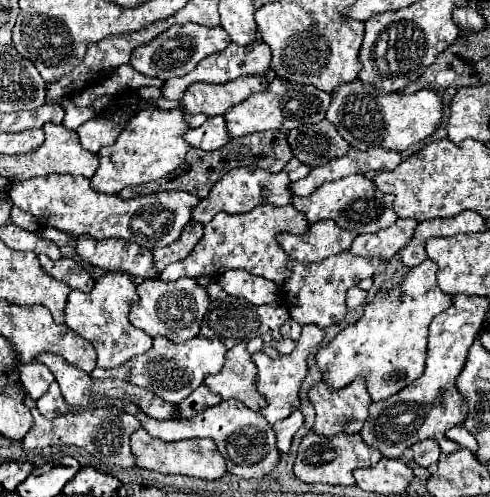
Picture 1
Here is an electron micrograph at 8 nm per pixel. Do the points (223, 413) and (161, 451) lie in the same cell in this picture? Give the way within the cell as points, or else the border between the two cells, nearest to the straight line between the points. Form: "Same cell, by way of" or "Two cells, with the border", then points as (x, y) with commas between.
Two cells, with the border (141, 429), (146, 430), (148, 434), (164, 442), (175, 442), (197, 437), (213, 438), (220, 454), (222, 454), (227, 462), (227, 473)

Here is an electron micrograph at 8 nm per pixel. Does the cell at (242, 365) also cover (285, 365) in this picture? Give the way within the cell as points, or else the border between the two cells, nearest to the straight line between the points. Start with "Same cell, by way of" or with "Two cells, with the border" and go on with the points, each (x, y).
Two cells, with the border (251, 355), (258, 369), (255, 387), (267, 400), (267, 407), (261, 412)

